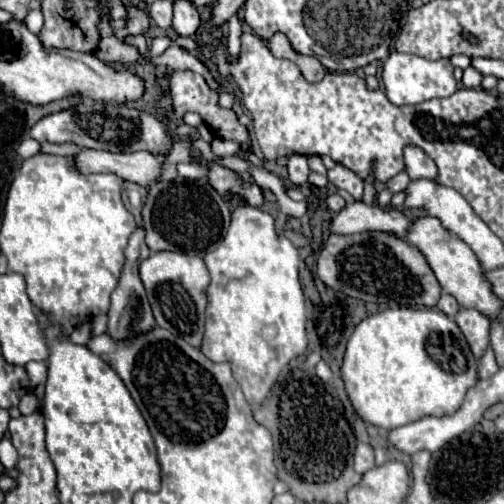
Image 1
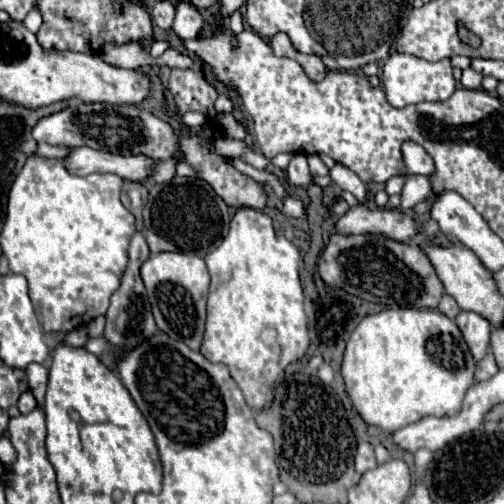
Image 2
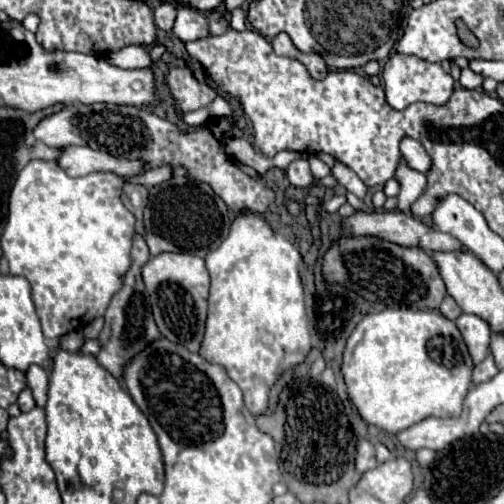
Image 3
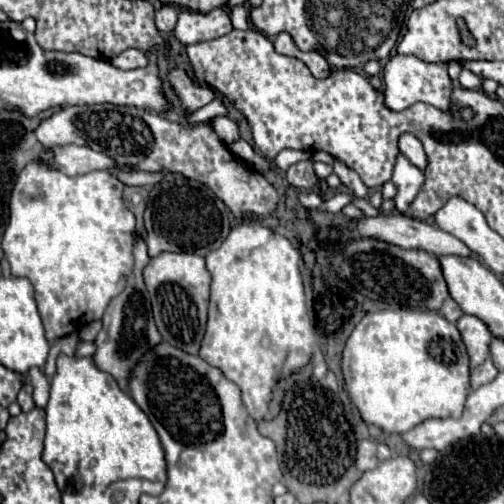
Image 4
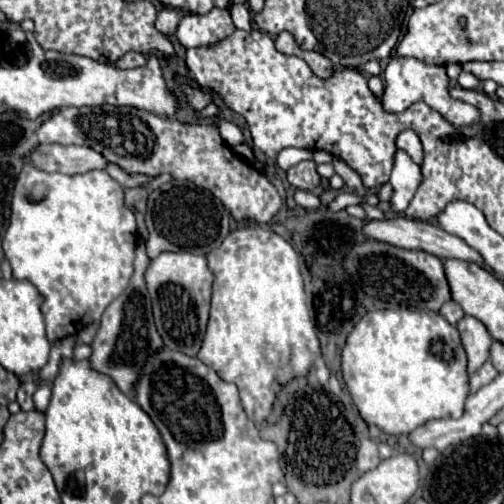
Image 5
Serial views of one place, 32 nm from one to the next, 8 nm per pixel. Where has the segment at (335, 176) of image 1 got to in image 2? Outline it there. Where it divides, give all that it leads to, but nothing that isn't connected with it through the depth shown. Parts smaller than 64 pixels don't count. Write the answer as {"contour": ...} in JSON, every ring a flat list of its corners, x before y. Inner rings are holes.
{"contour":[[336,164,332,170,330,170,330,176,334,180,334,184,338,184,342,190,348,190,352,192,358,200,364,200,366,198,366,184,350,170,346,168,344,164]]}

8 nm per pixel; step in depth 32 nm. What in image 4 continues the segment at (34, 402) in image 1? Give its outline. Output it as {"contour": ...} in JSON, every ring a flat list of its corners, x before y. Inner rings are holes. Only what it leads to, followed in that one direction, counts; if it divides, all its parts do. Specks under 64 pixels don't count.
{"contour":[[24,382,24,388,20,388,18,392,18,404,22,408,22,412,28,412,34,408,34,400,32,400,32,384,30,382]]}

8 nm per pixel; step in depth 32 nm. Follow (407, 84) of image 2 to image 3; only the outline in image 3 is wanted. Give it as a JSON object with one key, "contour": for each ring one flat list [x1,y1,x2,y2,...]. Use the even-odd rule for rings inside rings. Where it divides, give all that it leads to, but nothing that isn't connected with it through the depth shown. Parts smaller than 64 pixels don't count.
{"contour":[[392,54,390,60,382,68,382,80,384,80,384,92,386,92,386,102,396,108,404,110,406,106,414,102,430,102,436,106,444,106,454,90,454,80,450,76,450,62,426,62,416,56,406,56,406,54]]}

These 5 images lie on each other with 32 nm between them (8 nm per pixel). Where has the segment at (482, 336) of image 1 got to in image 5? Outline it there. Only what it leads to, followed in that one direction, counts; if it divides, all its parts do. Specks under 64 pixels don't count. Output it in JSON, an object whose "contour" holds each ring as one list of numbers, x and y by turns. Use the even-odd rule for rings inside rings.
{"contour":[[464,316,458,322,458,332,468,356,468,374,474,374,490,358,492,336,488,334,486,326,472,316]]}

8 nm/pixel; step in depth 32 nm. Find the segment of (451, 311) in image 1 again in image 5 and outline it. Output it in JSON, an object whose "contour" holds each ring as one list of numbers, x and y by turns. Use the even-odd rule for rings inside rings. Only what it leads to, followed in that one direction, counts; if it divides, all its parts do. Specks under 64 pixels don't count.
{"contour":[[450,300,450,302,446,302,442,308,440,308,440,314,452,324,452,326,456,326,462,318,464,318,464,310,460,308,460,304,456,304,454,300]]}

